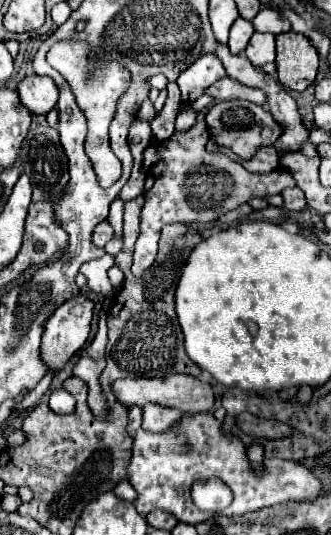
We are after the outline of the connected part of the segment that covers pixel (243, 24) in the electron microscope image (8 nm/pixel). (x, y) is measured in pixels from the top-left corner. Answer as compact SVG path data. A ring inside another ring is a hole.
M239 17L239 19L233 23L231 33L229 33L229 51L231 51L233 55L239 55L241 51L245 51L245 47L247 47L247 43L249 43L249 39L251 39L253 33L255 33L255 29L253 29L251 21Z

